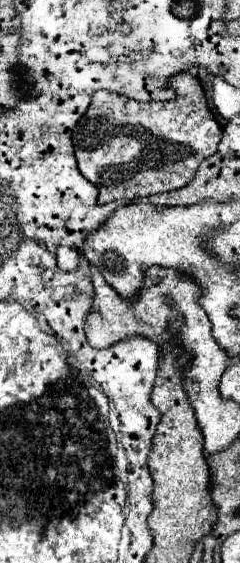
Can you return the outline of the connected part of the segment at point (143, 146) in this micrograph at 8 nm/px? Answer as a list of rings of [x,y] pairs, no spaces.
[[[183,72],[177,74],[171,86],[177,88],[177,98],[171,102],[137,102],[111,92],[93,94],[89,110],[73,130],[73,146],[81,174],[99,190],[97,204],[107,204],[111,200],[137,200],[183,188],[195,178],[201,162],[217,152],[223,130],[207,106],[199,80],[191,72]]]

